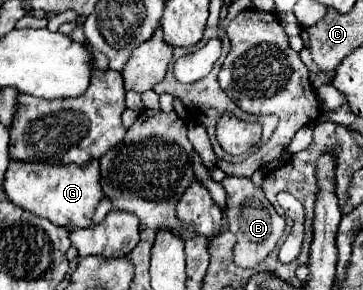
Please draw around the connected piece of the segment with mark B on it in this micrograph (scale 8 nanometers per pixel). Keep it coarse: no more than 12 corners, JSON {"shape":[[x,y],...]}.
{"shape":[[226,176],[234,264],[254,268],[276,246],[284,218],[250,178]]}

